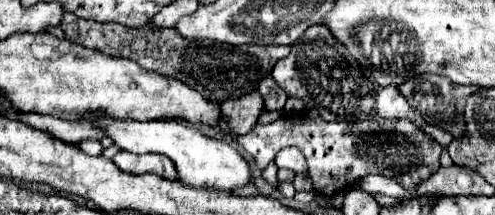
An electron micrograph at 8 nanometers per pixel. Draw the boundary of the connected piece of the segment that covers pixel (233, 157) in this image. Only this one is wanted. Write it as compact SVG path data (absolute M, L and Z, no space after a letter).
M100 116L100 124L106 130L106 136L112 138L122 150L134 154L164 154L168 156L178 170L178 180L192 188L206 188L206 190L220 190L220 192L234 192L234 188L242 188L252 182L252 172L244 156L232 148L230 144L204 136L198 130L168 122L168 120L148 120L148 122L134 122L134 120L110 120Z

